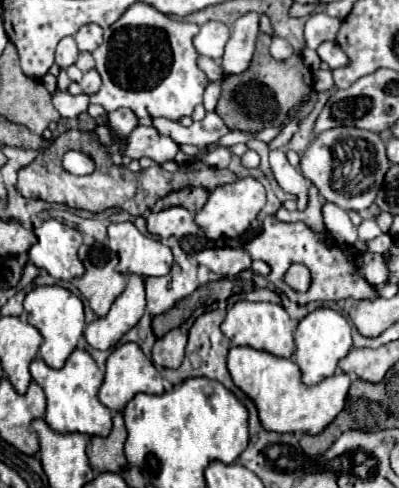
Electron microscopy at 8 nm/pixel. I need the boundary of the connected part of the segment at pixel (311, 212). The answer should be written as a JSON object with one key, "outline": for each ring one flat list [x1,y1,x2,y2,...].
{"outline":[[313,184,309,187,308,195,310,198,305,212,295,210,295,212,291,214,291,212,287,212,287,210,281,206,281,208,277,210,277,212,279,212,279,220,281,220,281,218,283,218,283,220,287,220,287,222,297,222,297,220,303,220,303,222,307,222,313,230,317,230,317,232,325,232,325,234,327,234,321,212,322,202,319,198,319,192]]}

